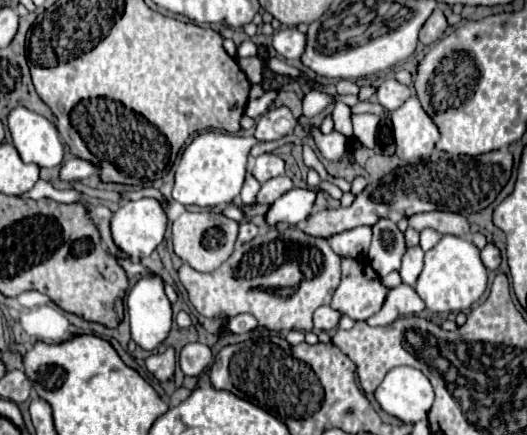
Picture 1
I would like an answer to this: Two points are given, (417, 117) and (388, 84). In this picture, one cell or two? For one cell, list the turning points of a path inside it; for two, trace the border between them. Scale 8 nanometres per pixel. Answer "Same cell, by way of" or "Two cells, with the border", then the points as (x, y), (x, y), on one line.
Two cells, with the border (388, 114), (390, 111), (398, 109), (400, 105), (403, 105), (411, 97), (411, 94), (413, 92)

